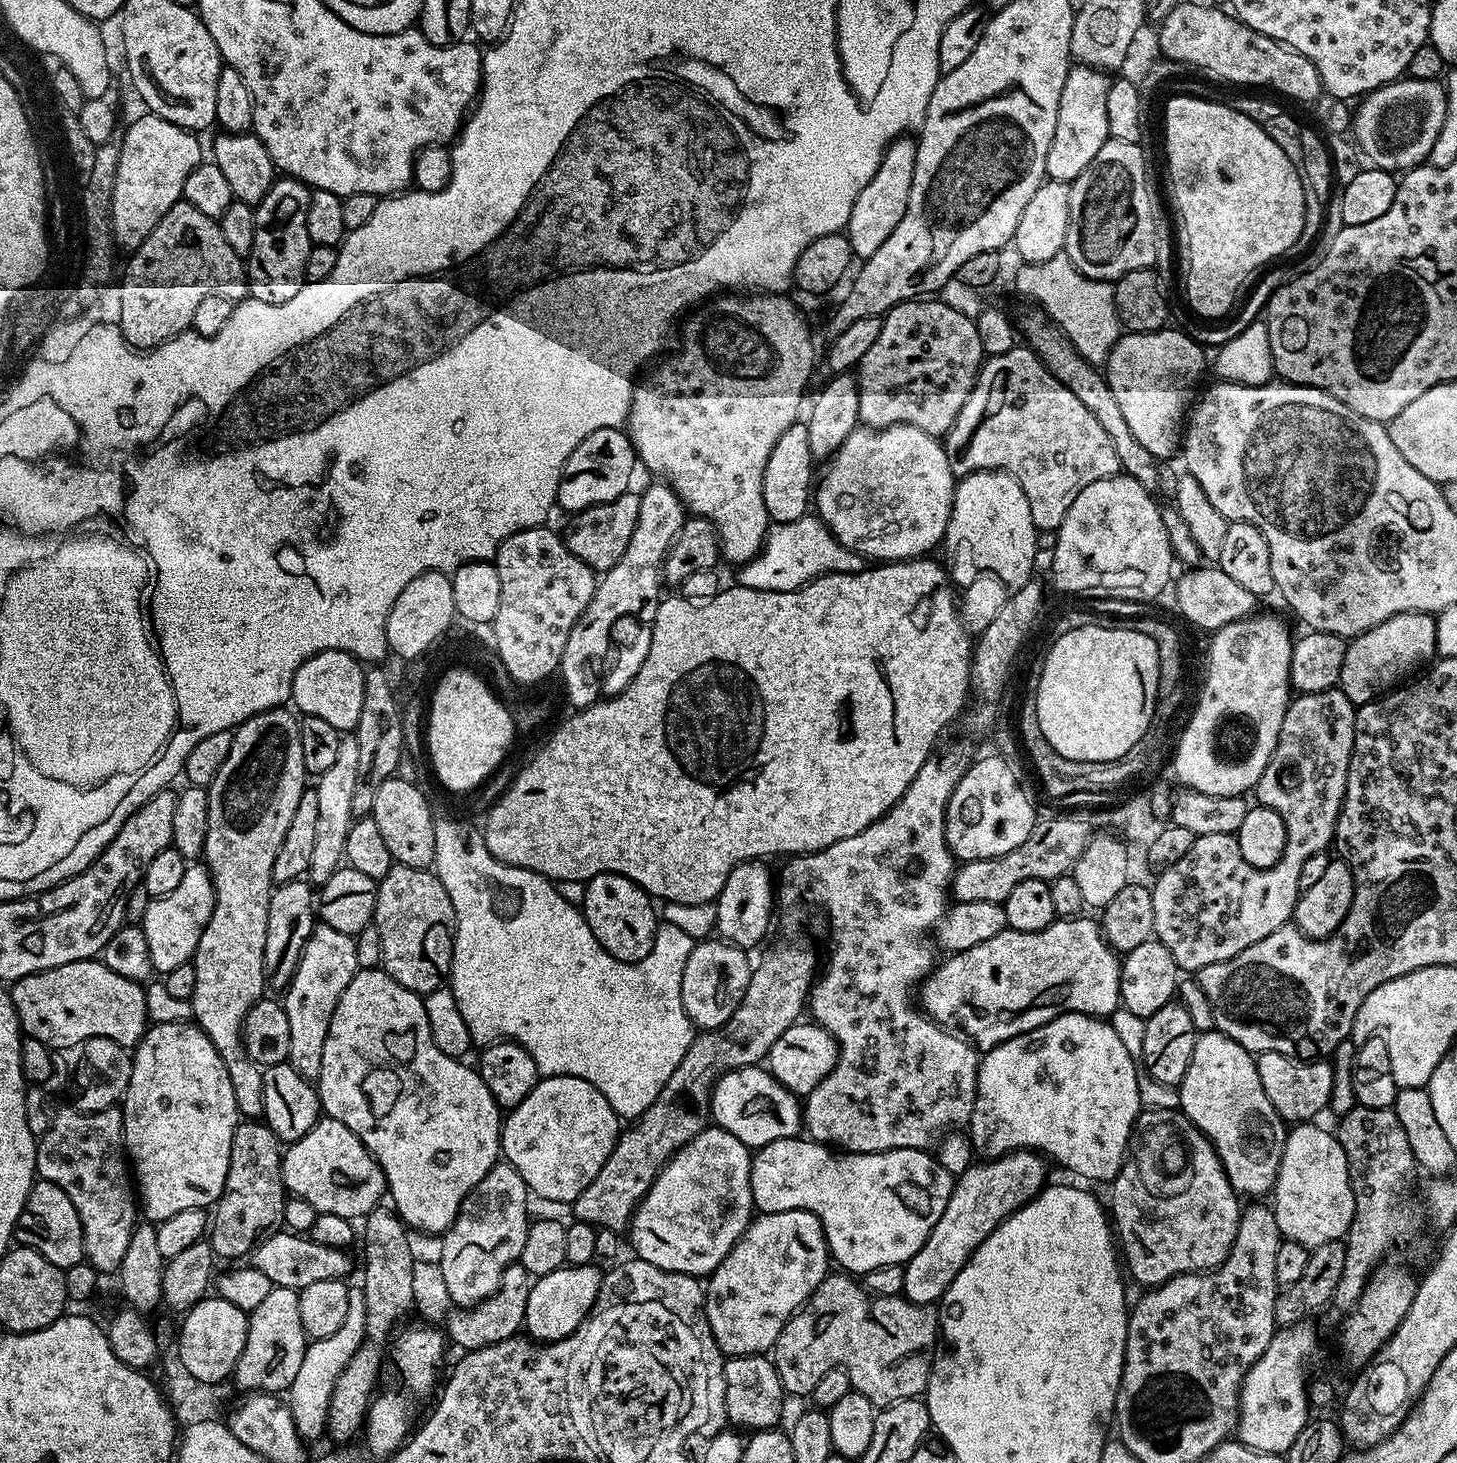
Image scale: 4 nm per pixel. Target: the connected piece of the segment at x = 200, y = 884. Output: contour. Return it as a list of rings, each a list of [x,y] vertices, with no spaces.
[[[200,862],[189,863],[186,874],[182,874],[181,884],[171,894],[149,899],[142,927],[146,934],[146,946],[150,946],[150,962],[157,973],[174,970],[174,966],[187,964],[195,957],[202,930],[206,922],[210,922],[215,901],[212,875]]]

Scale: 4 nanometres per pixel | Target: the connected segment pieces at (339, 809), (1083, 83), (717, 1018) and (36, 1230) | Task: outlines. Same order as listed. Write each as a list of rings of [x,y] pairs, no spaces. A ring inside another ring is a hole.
[[[344,734],[340,737],[338,758],[315,781],[314,790],[318,794],[318,822],[314,841],[314,851],[306,876],[313,885],[322,886],[336,873],[344,860],[346,834],[350,834],[353,822],[354,786],[358,783],[358,742],[355,735]]]
[[[1069,67],[1066,86],[1062,86],[1062,98],[1058,102],[1058,126],[1054,126],[1054,142],[1050,142],[1050,154],[1046,154],[1046,176],[1050,180],[1071,182],[1094,162],[1094,154],[1102,150],[1109,140],[1106,122],[1106,94],[1109,77],[1097,68]]]
[[[719,938],[705,939],[693,947],[690,958],[686,962],[686,970],[682,974],[682,1006],[697,1029],[707,1030],[722,1026],[728,1021],[730,1014],[736,1012],[748,980],[752,977],[753,965],[750,960],[748,964],[748,956],[749,953],[745,949],[736,948]]]
[[[37,1179],[28,1191],[22,1214],[18,1214],[14,1240],[21,1248],[38,1250],[46,1262],[54,1262],[54,1266],[59,1268],[78,1266],[86,1260],[78,1210],[74,1210],[74,1202],[66,1198],[66,1190],[54,1186],[54,1182],[49,1180]]]

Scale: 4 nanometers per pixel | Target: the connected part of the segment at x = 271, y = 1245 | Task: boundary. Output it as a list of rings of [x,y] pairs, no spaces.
[[[287,1230],[273,1232],[267,1236],[250,1254],[251,1267],[262,1270],[266,1278],[277,1288],[302,1289],[313,1282],[327,1280],[344,1280],[352,1264],[348,1261],[349,1253],[342,1248],[328,1248],[324,1244],[314,1242],[304,1234]]]

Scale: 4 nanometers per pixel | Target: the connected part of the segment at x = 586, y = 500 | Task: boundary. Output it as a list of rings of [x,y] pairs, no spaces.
[[[603,428],[594,430],[594,434],[586,434],[578,446],[574,446],[574,454],[566,458],[566,466],[560,478],[557,505],[565,508],[568,514],[575,514],[606,502],[614,502],[623,492],[629,491],[632,471],[638,468],[636,447],[627,431],[620,428]]]

